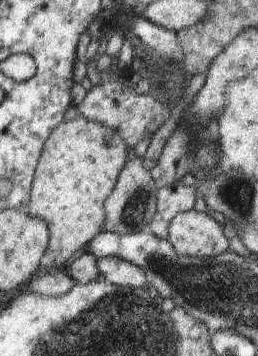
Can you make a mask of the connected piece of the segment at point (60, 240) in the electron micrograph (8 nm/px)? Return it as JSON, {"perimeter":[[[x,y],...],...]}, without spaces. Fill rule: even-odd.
{"perimeter":[[[83,117],[59,123],[51,131],[41,149],[27,210],[47,225],[49,233],[42,271],[65,269],[103,231],[104,203],[127,163],[127,155],[128,147],[117,131]]]}

